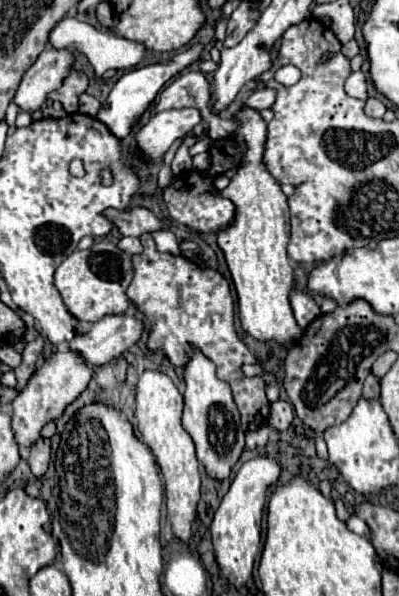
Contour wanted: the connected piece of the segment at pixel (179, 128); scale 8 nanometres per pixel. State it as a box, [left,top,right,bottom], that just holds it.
[135,107,201,163]

